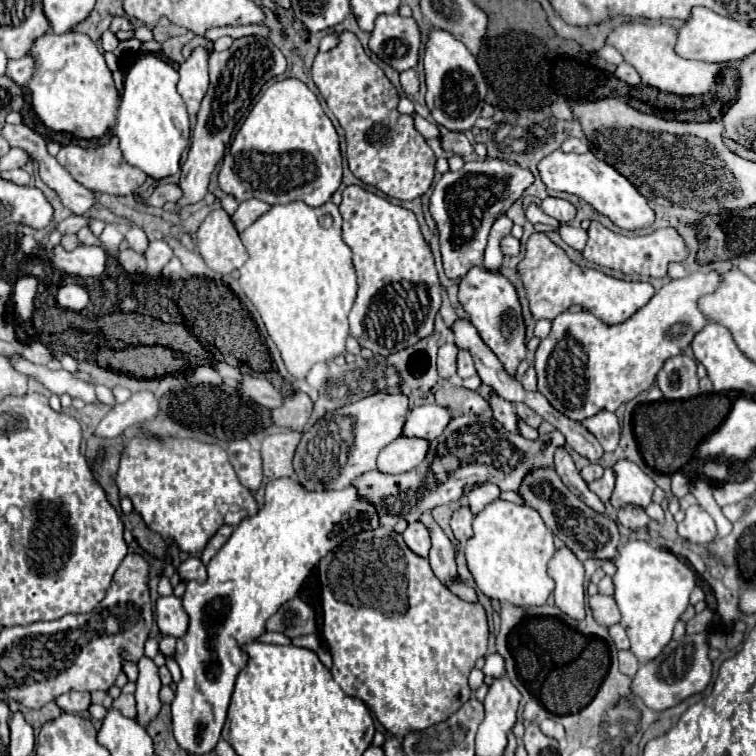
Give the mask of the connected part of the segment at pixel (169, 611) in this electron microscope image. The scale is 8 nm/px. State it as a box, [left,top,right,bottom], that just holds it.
[155,596,189,636]

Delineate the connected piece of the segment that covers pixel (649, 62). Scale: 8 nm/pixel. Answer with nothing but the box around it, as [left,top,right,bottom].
[607,22,735,96]

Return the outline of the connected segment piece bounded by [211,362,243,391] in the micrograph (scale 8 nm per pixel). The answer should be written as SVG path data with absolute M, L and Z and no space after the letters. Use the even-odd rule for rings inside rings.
M214 362L211 367L224 379L225 385L222 388L239 390L239 383L243 377L239 368L232 367L225 362Z

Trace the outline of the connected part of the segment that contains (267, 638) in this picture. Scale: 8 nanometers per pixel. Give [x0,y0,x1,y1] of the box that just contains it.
[257,631,291,645]

